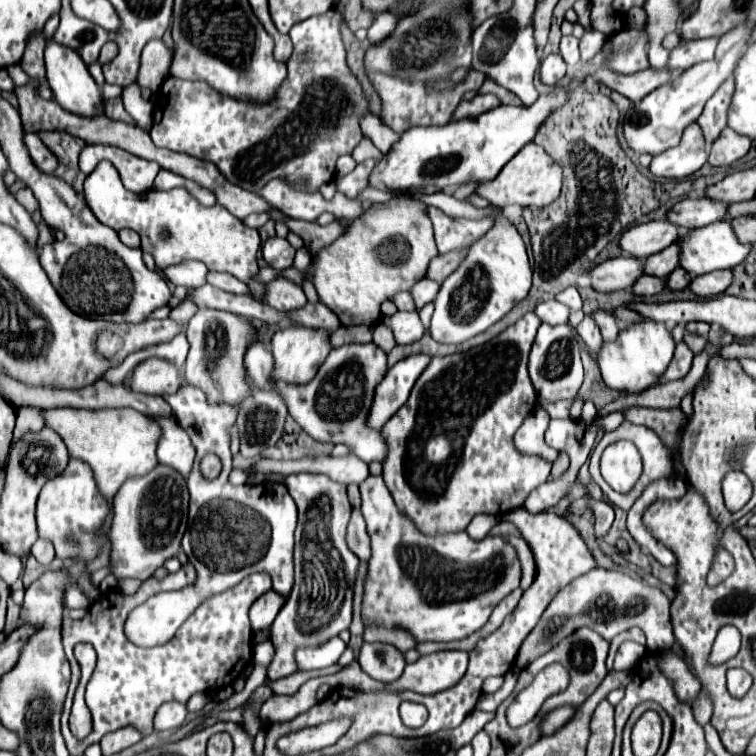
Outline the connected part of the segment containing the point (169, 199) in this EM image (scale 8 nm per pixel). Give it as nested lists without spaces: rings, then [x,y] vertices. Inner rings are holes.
[[[100,161],[86,177],[84,195],[100,223],[112,227],[114,231],[136,231],[142,241],[142,251],[154,257],[158,269],[196,259],[202,261],[210,271],[224,271],[248,283],[254,295],[264,295],[264,283],[256,281],[256,253],[260,247],[260,235],[256,229],[250,229],[240,219],[236,219],[226,207],[198,205],[196,199],[192,199],[192,195],[188,195],[188,191],[182,187],[170,191],[152,189],[142,195],[130,193],[124,189],[114,165],[108,161]],[[164,231],[168,237],[162,237]]]

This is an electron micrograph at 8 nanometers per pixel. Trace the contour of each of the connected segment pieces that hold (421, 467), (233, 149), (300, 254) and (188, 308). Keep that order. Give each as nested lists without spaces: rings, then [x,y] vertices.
[[[526,313],[500,337],[474,347],[462,355],[434,357],[418,377],[410,399],[382,427],[388,455],[382,477],[400,513],[416,523],[426,535],[464,531],[474,515],[504,515],[524,505],[532,489],[546,483],[552,463],[538,455],[524,455],[514,447],[514,433],[536,405],[536,391],[528,377],[528,353],[534,343],[540,319]]]
[[[326,11],[302,23],[296,23],[290,31],[294,51],[286,61],[288,77],[276,91],[270,103],[240,101],[212,89],[204,81],[184,81],[168,77],[158,89],[154,125],[150,137],[156,147],[166,147],[170,151],[180,151],[190,157],[210,161],[218,171],[234,185],[242,189],[260,189],[274,177],[286,177],[296,183],[308,183],[310,191],[318,191],[320,185],[334,179],[336,159],[340,155],[352,153],[356,143],[360,143],[362,129],[360,119],[370,111],[370,101],[366,99],[362,85],[346,65],[346,51],[340,35],[342,17],[340,13]]]
[[[302,247],[296,251],[292,267],[304,271],[312,261],[312,257],[307,247]]]
[[[188,299],[188,301],[184,301],[184,303],[180,303],[176,309],[172,309],[170,311],[170,319],[176,319],[176,323],[184,323],[184,327],[188,325],[188,321],[190,321],[190,317],[196,313],[196,305]]]

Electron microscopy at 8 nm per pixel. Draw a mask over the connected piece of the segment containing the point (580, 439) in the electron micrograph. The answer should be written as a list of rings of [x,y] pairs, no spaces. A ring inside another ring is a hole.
[[[552,419],[548,427],[548,445],[558,451],[566,451],[570,455],[570,469],[578,471],[580,465],[590,458],[596,433],[596,423],[586,425],[582,421]]]

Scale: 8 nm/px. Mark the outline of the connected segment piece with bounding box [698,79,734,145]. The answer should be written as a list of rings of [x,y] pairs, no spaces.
[[[726,79],[722,83],[722,87],[712,95],[712,99],[708,99],[702,115],[698,117],[698,125],[702,127],[708,145],[714,143],[714,139],[726,127],[728,107],[732,103],[732,95],[734,95],[734,79]]]

